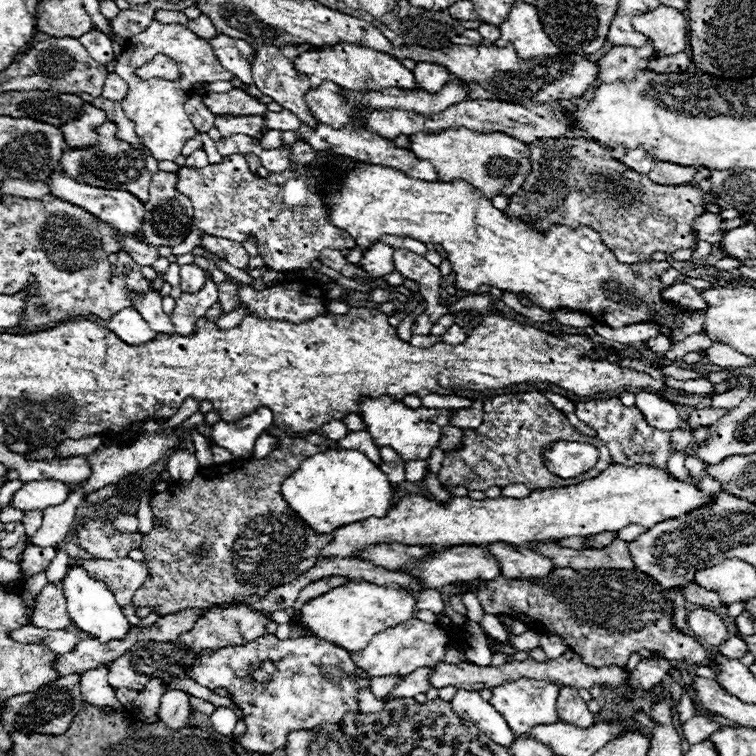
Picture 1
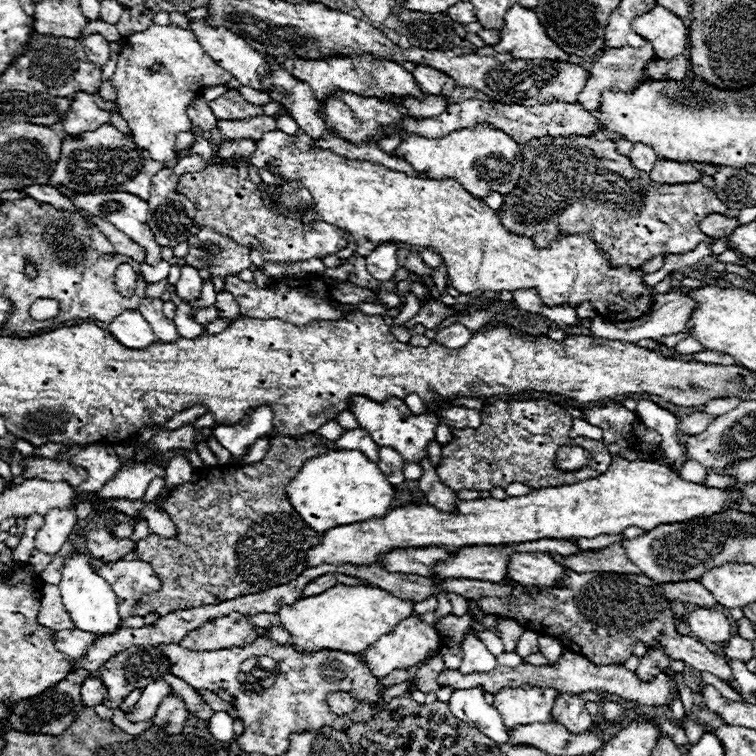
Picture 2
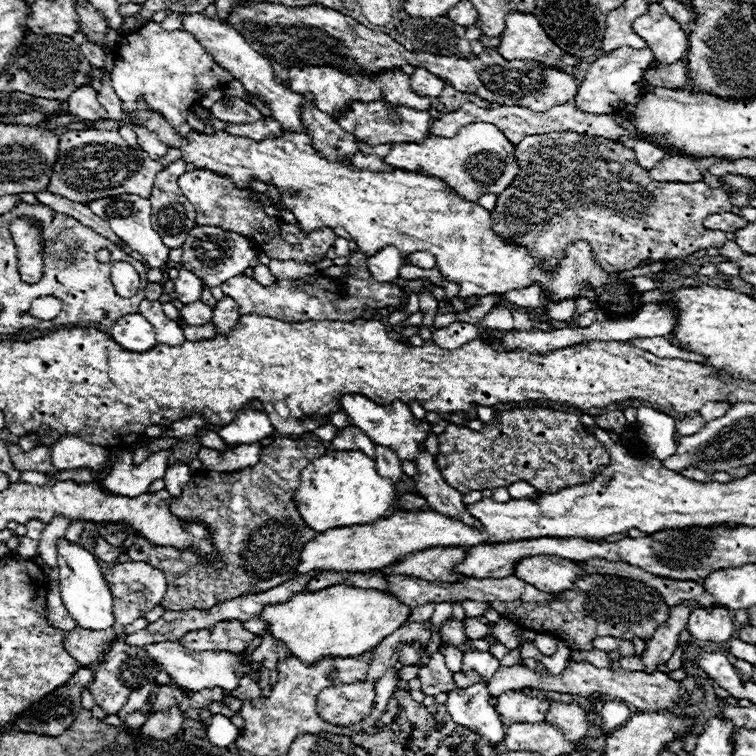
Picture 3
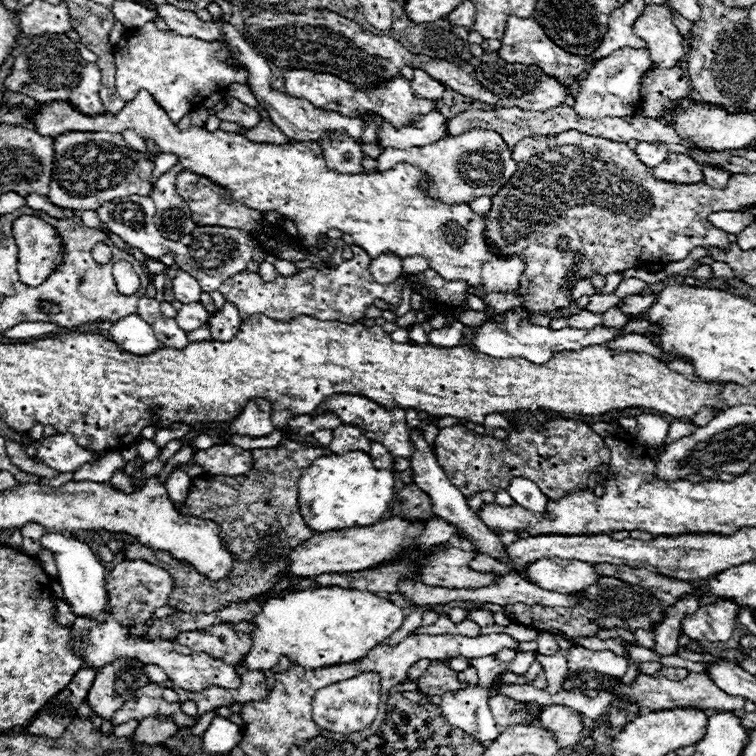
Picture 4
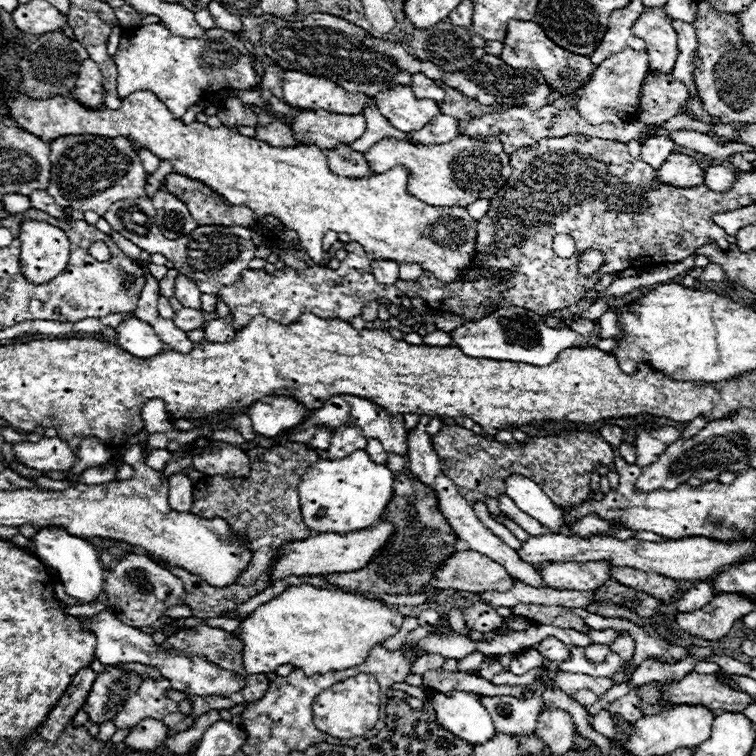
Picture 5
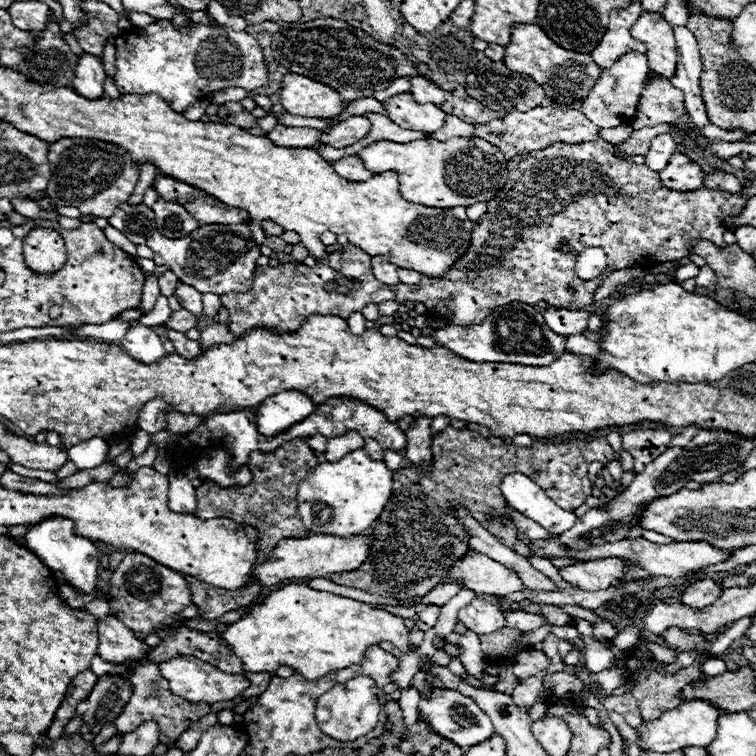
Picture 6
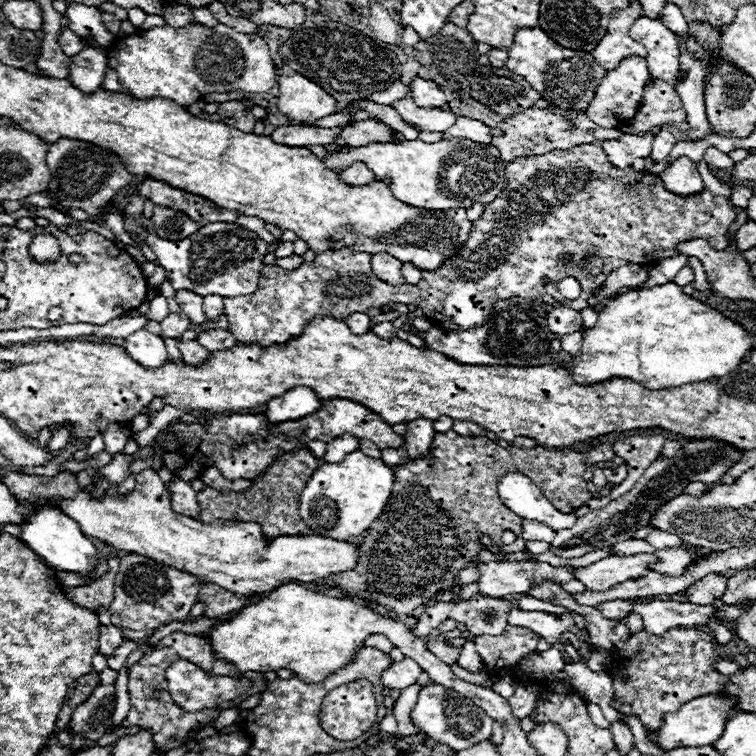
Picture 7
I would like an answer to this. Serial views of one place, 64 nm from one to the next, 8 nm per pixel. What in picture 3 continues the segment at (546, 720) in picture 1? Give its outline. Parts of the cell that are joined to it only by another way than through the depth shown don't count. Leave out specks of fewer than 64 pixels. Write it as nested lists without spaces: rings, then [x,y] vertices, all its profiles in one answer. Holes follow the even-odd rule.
[[[508,690],[498,696],[498,714],[502,716],[502,722],[506,726],[516,722],[544,722],[546,712],[550,708],[550,700],[538,700],[530,694],[524,694],[522,690]]]

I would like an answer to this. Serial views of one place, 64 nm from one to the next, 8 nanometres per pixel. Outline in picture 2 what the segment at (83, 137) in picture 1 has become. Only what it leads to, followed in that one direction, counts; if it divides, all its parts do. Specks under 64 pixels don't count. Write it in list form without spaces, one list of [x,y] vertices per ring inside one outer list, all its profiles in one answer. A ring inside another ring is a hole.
[[[78,92],[74,94],[70,116],[66,116],[66,120],[62,122],[62,130],[68,136],[80,136],[106,122],[110,122],[110,114],[96,106],[94,96],[90,96],[88,92]]]

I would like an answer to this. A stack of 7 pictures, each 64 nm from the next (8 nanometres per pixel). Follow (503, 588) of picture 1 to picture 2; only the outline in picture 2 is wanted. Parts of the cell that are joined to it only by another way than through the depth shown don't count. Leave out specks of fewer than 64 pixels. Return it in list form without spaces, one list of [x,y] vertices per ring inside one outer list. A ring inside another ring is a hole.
[[[566,572],[564,578],[550,588],[536,588],[536,586],[522,586],[522,584],[514,584],[512,594],[506,598],[488,598],[482,596],[478,600],[478,606],[484,614],[496,614],[496,616],[504,616],[504,618],[512,618],[516,622],[520,622],[522,626],[526,626],[526,630],[532,630],[540,636],[554,636],[560,638],[562,644],[576,654],[582,654],[586,660],[590,660],[596,666],[606,666],[606,664],[624,664],[632,652],[634,652],[634,644],[636,642],[644,642],[646,646],[654,640],[658,640],[658,646],[666,652],[666,656],[670,660],[682,660],[686,664],[690,664],[696,670],[706,670],[712,672],[714,676],[718,676],[722,682],[732,680],[732,670],[726,662],[726,658],[716,656],[714,652],[710,652],[704,644],[700,644],[696,638],[692,636],[682,636],[678,634],[676,626],[674,626],[674,614],[670,610],[670,602],[664,596],[664,590],[660,588],[660,584],[652,582],[648,576],[644,574],[618,574],[618,572]],[[532,590],[536,590],[538,594],[532,596]]]

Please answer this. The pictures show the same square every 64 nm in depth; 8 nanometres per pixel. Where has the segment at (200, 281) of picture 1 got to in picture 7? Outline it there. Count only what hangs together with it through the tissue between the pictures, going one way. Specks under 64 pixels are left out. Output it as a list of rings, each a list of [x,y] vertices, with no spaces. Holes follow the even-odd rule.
[[[178,290],[176,302],[182,306],[182,312],[192,320],[192,324],[206,322],[206,314],[202,310],[202,296],[198,296],[190,290]]]

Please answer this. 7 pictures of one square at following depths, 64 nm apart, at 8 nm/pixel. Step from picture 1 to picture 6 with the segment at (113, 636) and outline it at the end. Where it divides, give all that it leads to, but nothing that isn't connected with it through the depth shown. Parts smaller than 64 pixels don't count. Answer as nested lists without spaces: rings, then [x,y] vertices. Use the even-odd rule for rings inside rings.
[[[50,518],[44,520],[42,524],[34,524],[34,528],[28,530],[26,538],[26,548],[34,552],[50,570],[62,572],[66,582],[80,594],[90,594],[96,590],[98,584],[98,550],[88,538],[80,538],[74,534],[72,522],[66,518]]]

